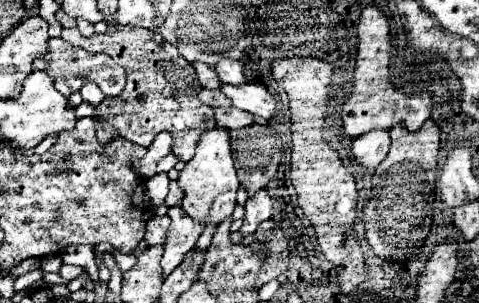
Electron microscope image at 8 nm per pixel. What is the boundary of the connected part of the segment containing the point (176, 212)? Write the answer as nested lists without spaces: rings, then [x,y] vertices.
[[[177,205],[169,209],[169,235],[165,235],[165,253],[161,257],[161,277],[165,279],[183,259],[185,255],[195,247],[195,241],[203,233],[203,225],[193,221],[185,211]]]

